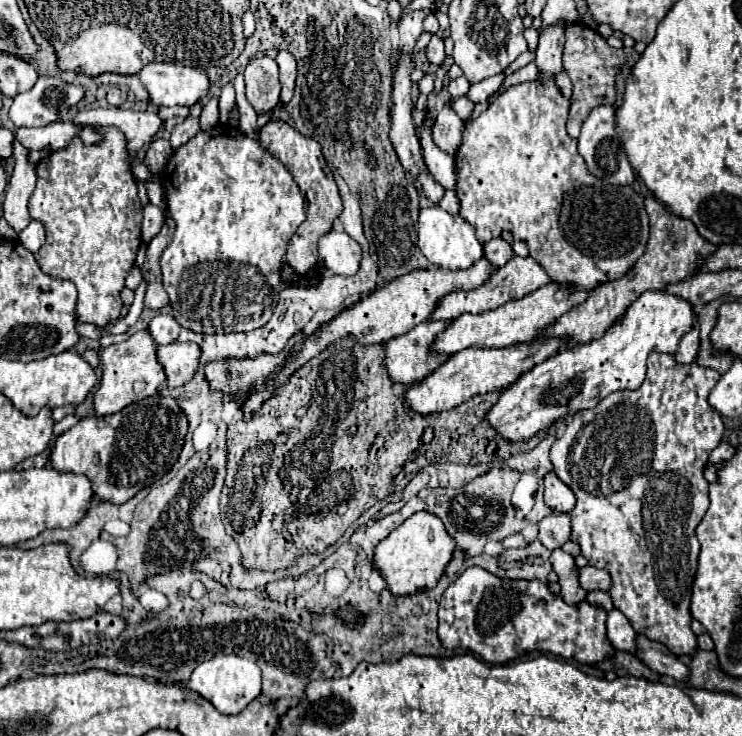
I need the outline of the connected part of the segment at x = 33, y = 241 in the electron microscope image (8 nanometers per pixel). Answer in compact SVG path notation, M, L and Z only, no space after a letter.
M31 220L31 224L19 234L19 242L27 250L37 252L45 244L45 224L39 220Z

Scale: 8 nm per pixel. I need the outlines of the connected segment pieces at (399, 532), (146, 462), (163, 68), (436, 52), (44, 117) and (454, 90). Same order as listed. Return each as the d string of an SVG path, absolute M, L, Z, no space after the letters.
M415 512L407 518L399 528L395 528L387 538L383 538L375 548L375 566L381 570L387 580L387 588L393 594L413 594L435 588L439 578L443 576L453 552L455 540L445 530L445 524L439 516L431 512Z
M155 394L155 396L129 404L117 414L87 416L79 420L71 430L67 430L63 436L57 438L55 446L51 448L51 466L61 468L61 472L87 474L89 480L93 480L93 492L97 498L113 502L113 504L123 504L129 498L133 498L139 490L143 490L145 486L151 486L153 482L157 482L163 474L171 470L171 466L177 462L181 448L185 444L187 428L189 428L187 416L179 408L177 400L171 396Z
M163 62L145 64L139 72L139 80L153 106L193 106L209 88L205 72Z
M435 34L435 36L431 38L431 42L427 44L427 60L429 60L431 64L435 64L435 66L441 66L443 58L445 58L443 40L441 40L441 38Z
M39 78L37 84L23 94L13 98L9 108L9 120L15 126L47 126L57 122L85 96L85 88L67 84L59 78Z
M461 76L461 78L457 78L457 80L451 80L445 88L447 88L447 92L449 92L451 96L461 96L461 94L465 94L465 92L469 90L469 82Z

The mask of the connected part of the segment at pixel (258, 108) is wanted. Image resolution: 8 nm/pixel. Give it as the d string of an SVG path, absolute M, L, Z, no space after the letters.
M253 58L245 68L247 100L257 114L269 112L279 104L279 70L273 58Z

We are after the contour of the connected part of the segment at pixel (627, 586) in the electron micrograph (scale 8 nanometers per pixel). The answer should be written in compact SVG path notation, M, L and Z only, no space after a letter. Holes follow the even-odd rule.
M651 352L647 378L637 390L613 392L595 408L579 410L551 446L553 470L577 498L577 506L571 512L571 540L579 544L589 564L609 572L613 606L629 618L635 632L665 644L675 656L689 654L697 648L689 612L699 556L695 528L709 508L709 482L703 470L711 450L721 442L725 432L719 412L707 400L719 378L721 374L717 370L697 364L677 364L671 354ZM651 490L665 494L665 504L649 498Z

